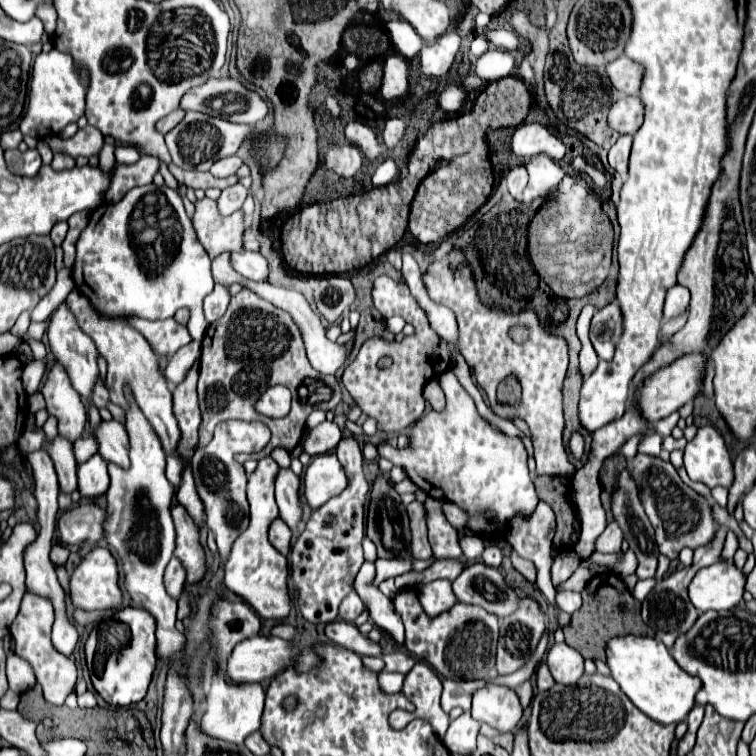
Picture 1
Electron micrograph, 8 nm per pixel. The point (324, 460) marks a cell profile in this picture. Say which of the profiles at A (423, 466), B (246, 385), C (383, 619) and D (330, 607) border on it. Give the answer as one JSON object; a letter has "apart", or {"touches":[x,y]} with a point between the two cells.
{"A":"apart","B":"apart","C":"apart","D":{"touches":[346,476]}}

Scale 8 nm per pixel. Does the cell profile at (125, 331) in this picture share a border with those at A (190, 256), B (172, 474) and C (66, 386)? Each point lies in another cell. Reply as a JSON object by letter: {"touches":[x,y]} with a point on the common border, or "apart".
{"A":{"touches":[88,299]},"B":{"touches":[174,455]},"C":"apart"}

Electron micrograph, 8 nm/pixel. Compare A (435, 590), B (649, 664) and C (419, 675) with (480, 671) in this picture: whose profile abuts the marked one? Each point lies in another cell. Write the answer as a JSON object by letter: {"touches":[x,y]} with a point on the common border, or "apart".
{"A":{"touches":[425,610]},"B":"apart","C":{"touches":[431,667]}}

